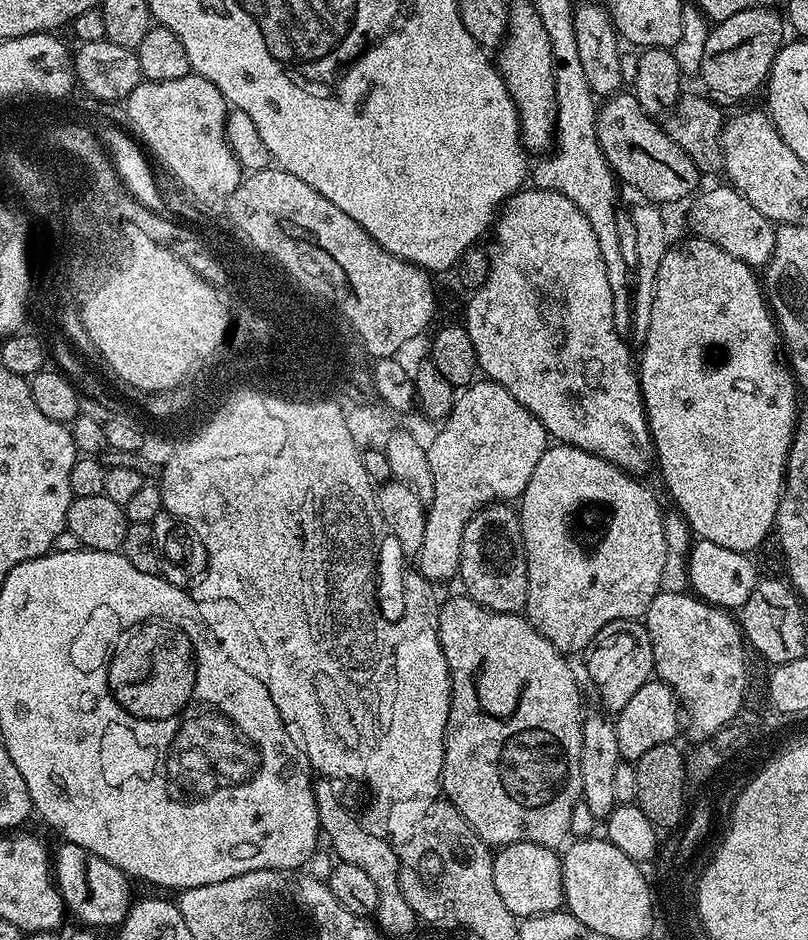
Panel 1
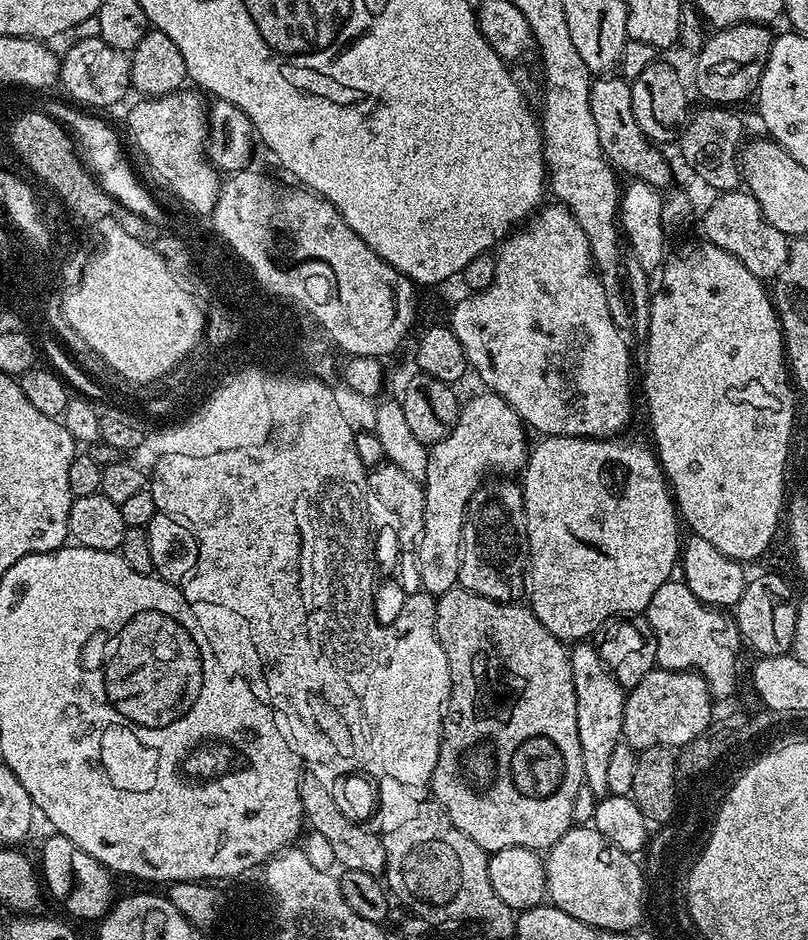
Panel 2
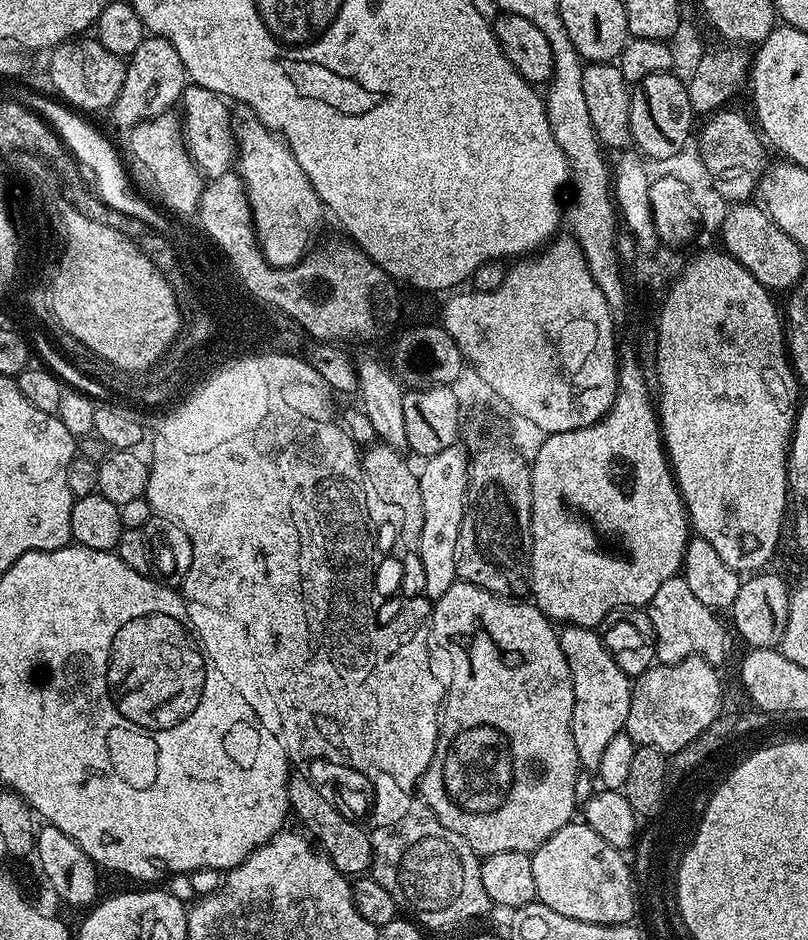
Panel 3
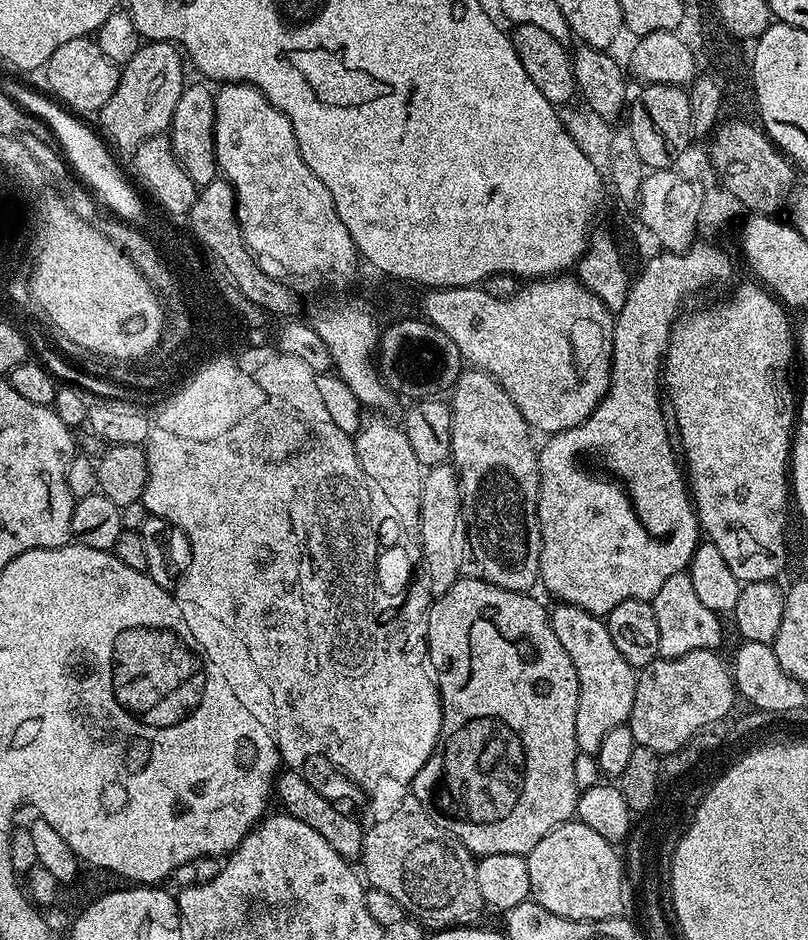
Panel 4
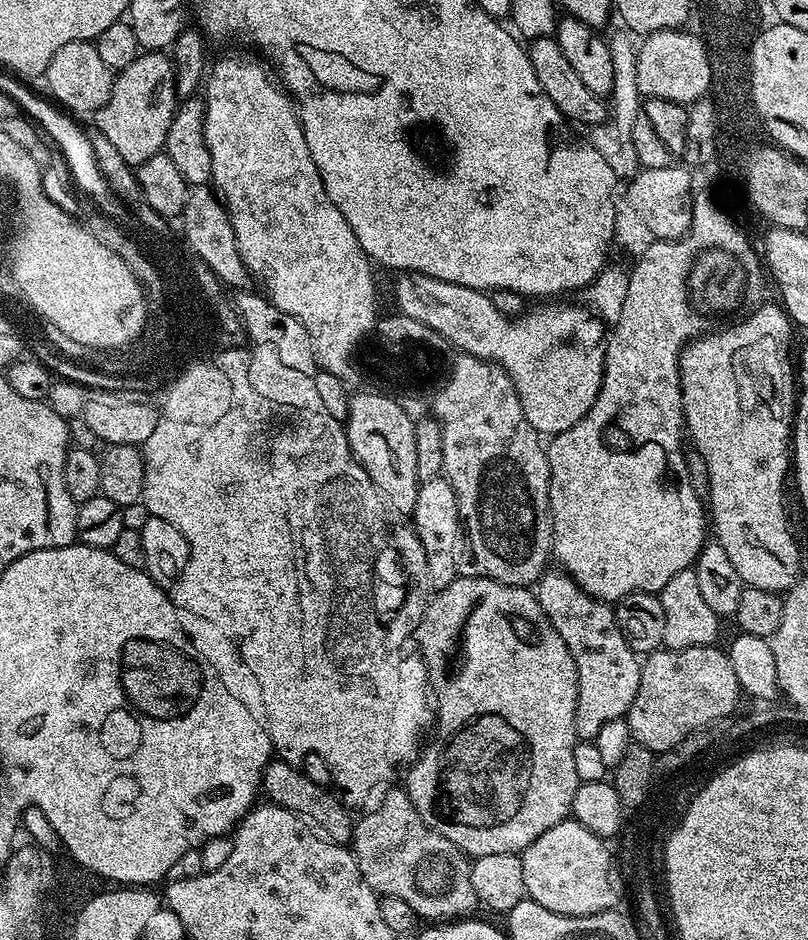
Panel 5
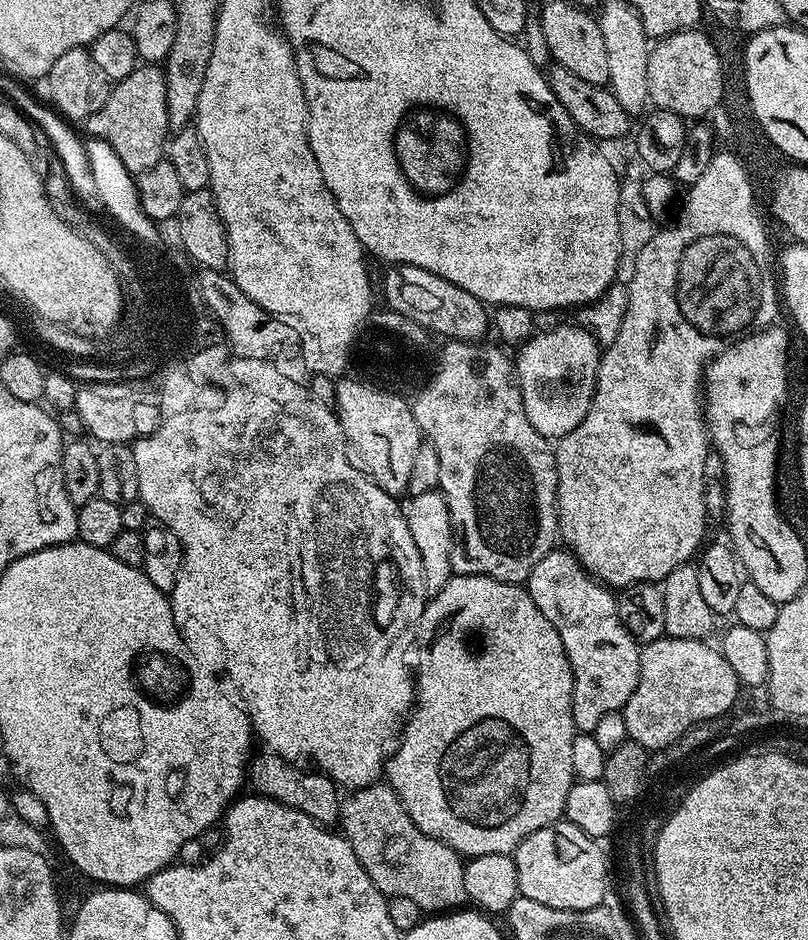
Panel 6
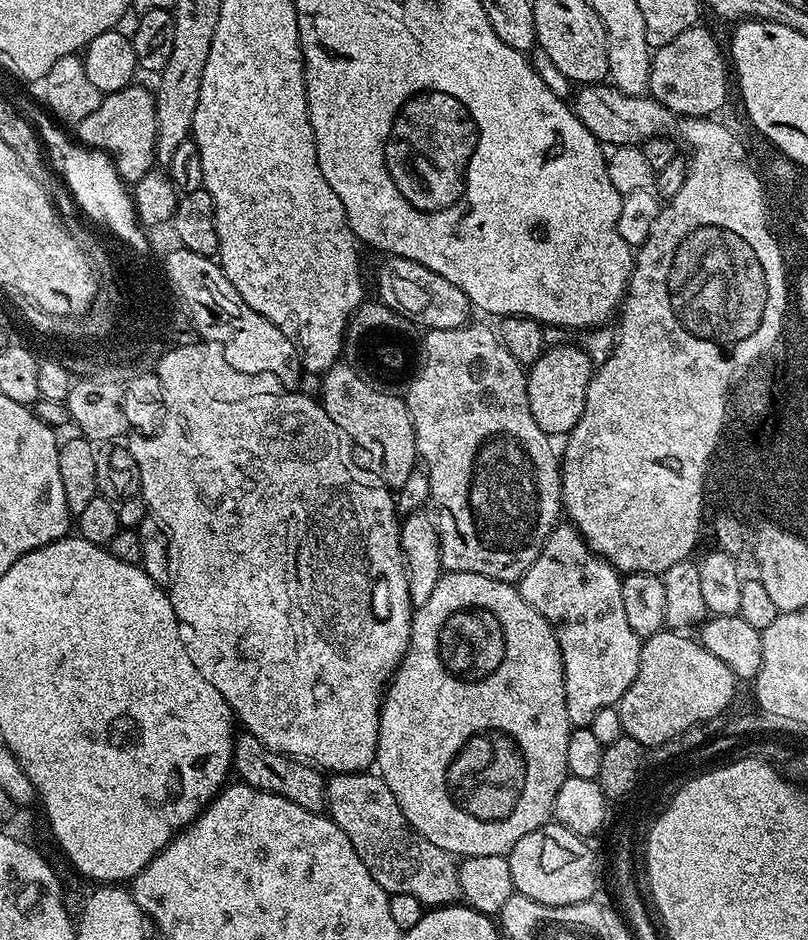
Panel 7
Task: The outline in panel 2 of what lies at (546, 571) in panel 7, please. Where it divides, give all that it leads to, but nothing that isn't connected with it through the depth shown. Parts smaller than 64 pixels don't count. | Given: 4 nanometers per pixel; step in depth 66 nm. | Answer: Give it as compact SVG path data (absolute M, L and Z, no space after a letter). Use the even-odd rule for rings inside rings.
M576 642L571 645L568 657L570 670L574 678L574 698L576 699L576 713L578 714L578 746L582 746L582 770L584 782L597 798L609 795L606 786L609 770L610 754L614 754L614 746L621 743L624 731L622 718L624 717L624 697L626 690L616 681L616 675L608 669L608 665L600 656L599 647L592 642Z

